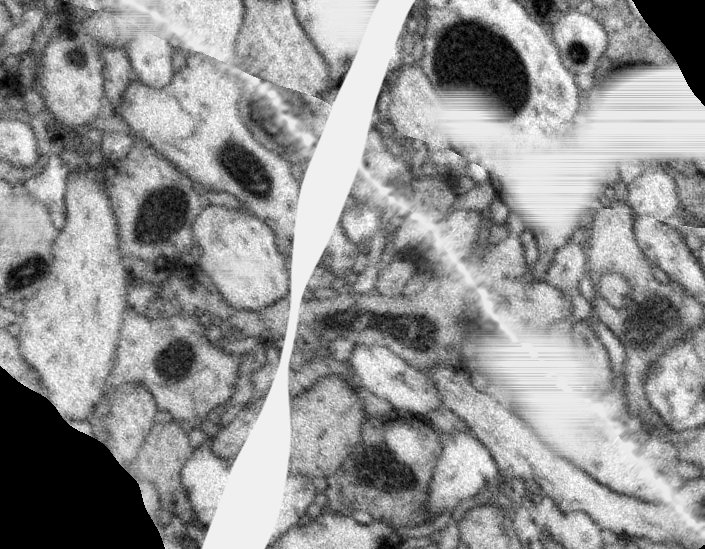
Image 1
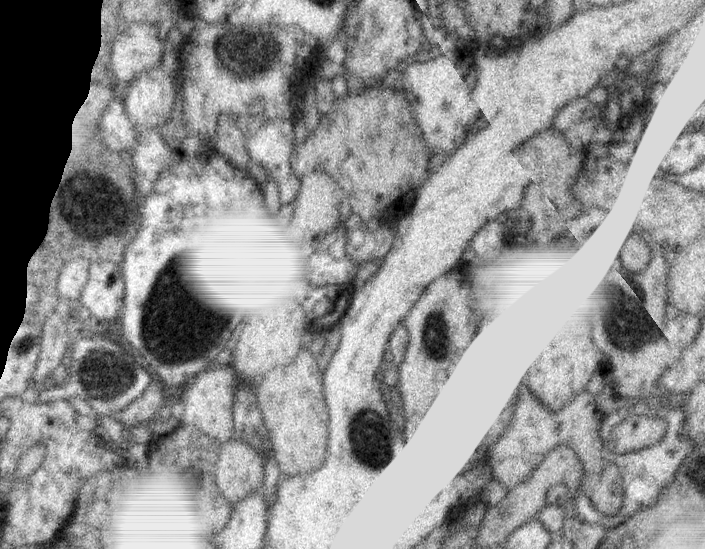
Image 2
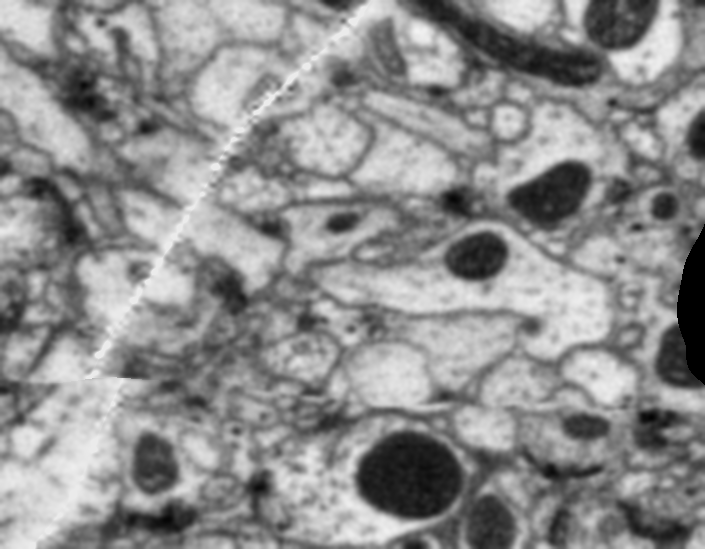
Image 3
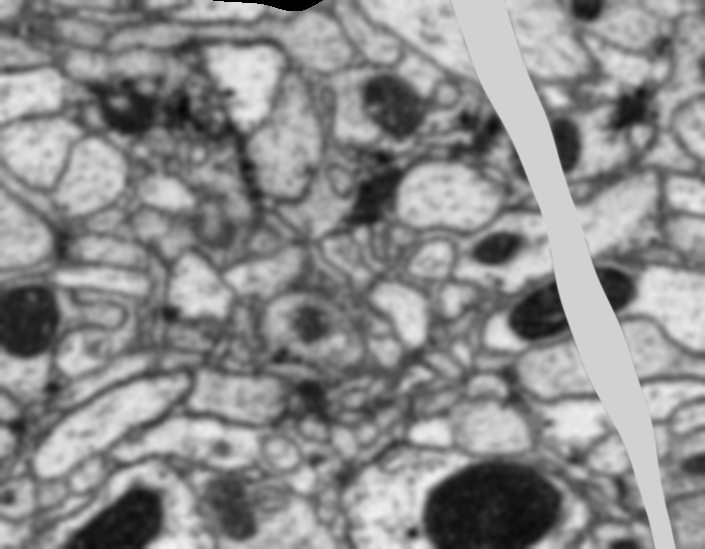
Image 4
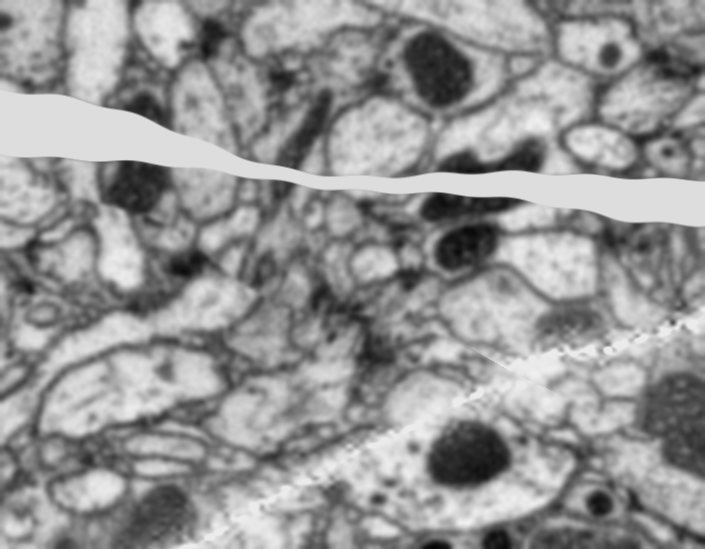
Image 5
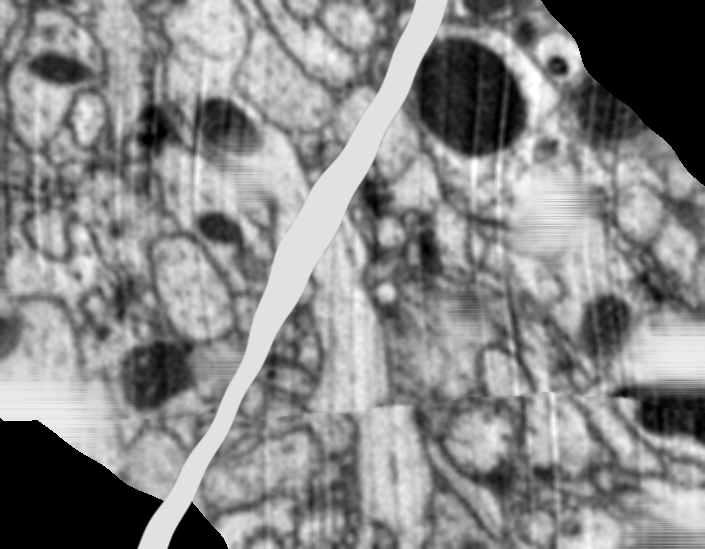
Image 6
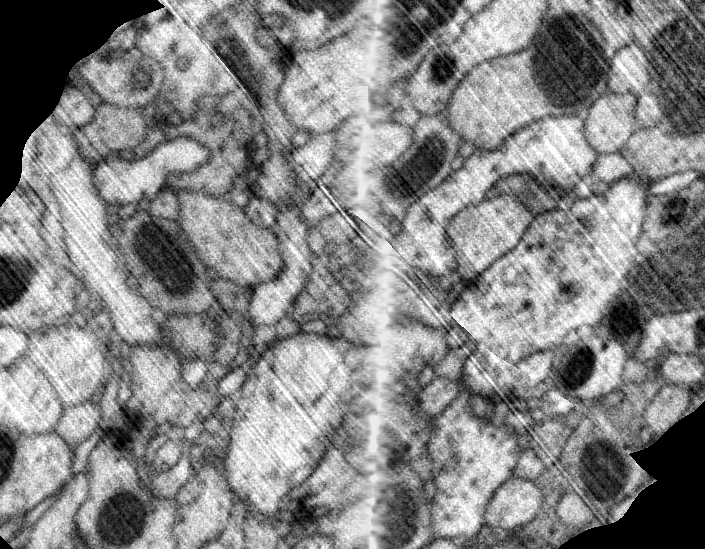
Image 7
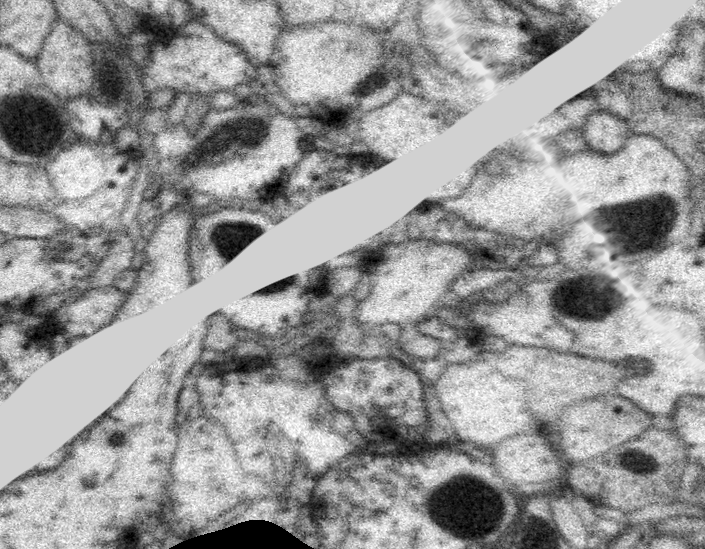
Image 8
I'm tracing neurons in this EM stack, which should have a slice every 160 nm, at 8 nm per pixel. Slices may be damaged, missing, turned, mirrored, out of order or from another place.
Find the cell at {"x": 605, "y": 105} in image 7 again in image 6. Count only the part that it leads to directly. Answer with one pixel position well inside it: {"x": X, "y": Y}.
{"x": 355, "y": 26}

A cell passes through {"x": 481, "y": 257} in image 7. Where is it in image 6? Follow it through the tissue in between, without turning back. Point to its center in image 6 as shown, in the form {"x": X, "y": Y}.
{"x": 391, "y": 141}

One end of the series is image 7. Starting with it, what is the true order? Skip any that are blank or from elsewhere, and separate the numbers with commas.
7, 5, 1, 4, 6, 2, 3, 8

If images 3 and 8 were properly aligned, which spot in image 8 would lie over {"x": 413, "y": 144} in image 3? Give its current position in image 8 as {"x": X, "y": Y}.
{"x": 526, "y": 173}

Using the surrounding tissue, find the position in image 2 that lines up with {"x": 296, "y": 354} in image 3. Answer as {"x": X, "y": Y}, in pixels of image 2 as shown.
{"x": 320, "y": 256}

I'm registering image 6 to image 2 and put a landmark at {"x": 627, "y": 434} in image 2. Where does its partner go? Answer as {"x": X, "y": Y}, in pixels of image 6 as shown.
{"x": 94, "y": 290}

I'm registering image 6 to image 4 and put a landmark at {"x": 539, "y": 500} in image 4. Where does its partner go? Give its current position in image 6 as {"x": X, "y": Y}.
{"x": 435, "y": 67}

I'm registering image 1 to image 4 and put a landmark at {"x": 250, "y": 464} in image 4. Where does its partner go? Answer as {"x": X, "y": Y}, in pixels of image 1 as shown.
{"x": 596, "y": 317}

